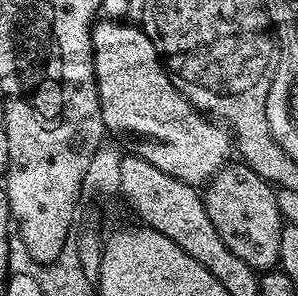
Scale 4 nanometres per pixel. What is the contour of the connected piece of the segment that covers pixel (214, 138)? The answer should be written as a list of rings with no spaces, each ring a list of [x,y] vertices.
[[[98,19],[90,31],[94,48],[94,78],[107,134],[115,133],[124,144],[130,145],[129,152],[133,156],[152,163],[152,167],[160,167],[164,175],[172,175],[185,185],[205,186],[206,182],[231,160],[231,134],[221,124],[207,119],[194,109],[178,89],[172,87],[156,47],[152,47],[152,39],[148,39],[148,35],[144,35],[144,31],[137,24],[122,24],[126,23],[118,19]]]

